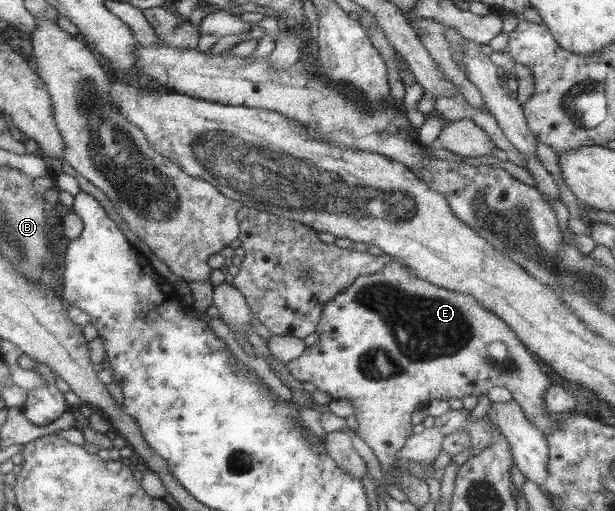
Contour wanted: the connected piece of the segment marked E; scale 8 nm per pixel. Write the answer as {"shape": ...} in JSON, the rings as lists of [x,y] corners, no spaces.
{"shape":[[[391,260],[374,274],[357,276],[344,292],[325,304],[314,332],[318,336],[317,345],[306,347],[301,356],[286,364],[286,370],[296,381],[310,382],[315,390],[327,393],[332,401],[346,400],[352,404],[352,416],[357,422],[355,435],[370,447],[381,466],[385,483],[389,483],[398,449],[412,430],[410,412],[426,400],[461,400],[467,395],[484,395],[494,387],[503,387],[512,394],[511,400],[519,404],[534,428],[544,435],[552,434],[554,424],[563,414],[548,415],[544,411],[544,392],[550,382],[524,346],[520,346],[521,339],[508,327],[471,296],[420,280],[405,266]]]}

